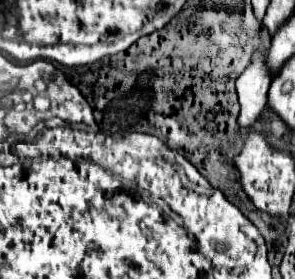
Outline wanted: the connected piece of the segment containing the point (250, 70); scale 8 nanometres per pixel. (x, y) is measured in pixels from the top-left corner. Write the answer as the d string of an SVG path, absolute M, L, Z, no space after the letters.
M258 52L252 64L244 70L244 74L236 80L236 90L240 96L240 130L250 130L262 116L266 108L266 96L270 88L270 70L266 66L266 58Z

